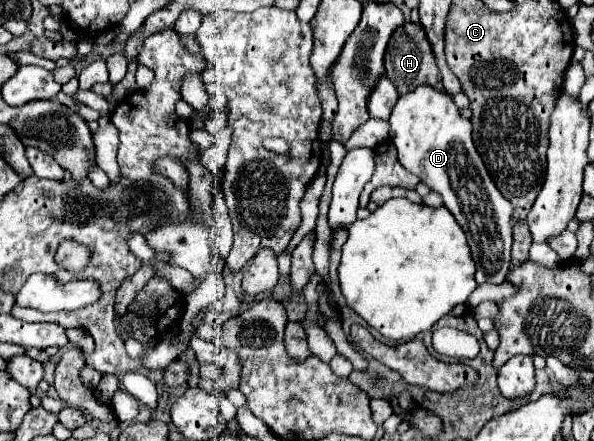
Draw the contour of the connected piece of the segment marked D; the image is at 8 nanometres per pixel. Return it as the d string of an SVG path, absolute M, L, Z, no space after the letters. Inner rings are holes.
M420 84L412 92L402 94L392 108L390 138L398 148L402 166L406 166L412 174L418 174L430 190L442 196L444 206L454 214L456 222L466 232L468 246L476 262L476 282L504 282L510 270L512 206L494 186L472 142L472 124L462 118L454 98L448 92L428 84Z

